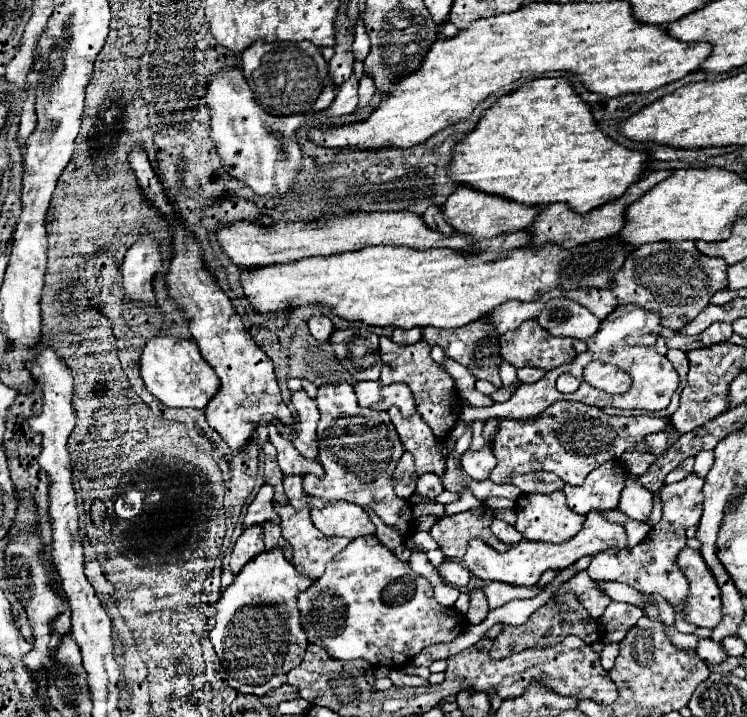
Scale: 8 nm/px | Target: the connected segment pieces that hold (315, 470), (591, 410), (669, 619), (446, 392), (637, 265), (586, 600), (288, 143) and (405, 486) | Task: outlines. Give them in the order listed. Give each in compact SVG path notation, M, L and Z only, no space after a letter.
M270 423L268 425L268 431L270 431L270 443L278 449L278 463L280 463L280 469L284 471L284 475L316 475L316 477L324 477L324 469L318 461L310 461L306 457L302 457L294 445L290 441L286 441L284 437L278 435L276 427Z
M558 401L550 405L536 421L518 423L502 419L500 431L492 439L492 451L498 459L490 473L494 483L508 483L510 477L530 471L552 471L570 485L580 485L586 475L598 465L618 459L624 451L634 447L650 433L664 431L668 419L640 415L640 417L610 417L602 409L576 403Z
M654 594L653 598L658 605L661 620L665 624L674 627L675 626L675 615L674 615L673 608L668 604L668 602L661 595Z
M380 337L380 357L382 357L380 383L382 385L392 383L392 361L394 361L394 381L408 383L420 417L430 425L438 439L446 439L460 421L462 401L454 389L452 377L448 377L448 373L444 373L444 369L430 357L430 345L424 339L414 345L396 345L388 337Z
M692 241L646 243L628 255L628 261L622 265L620 273L616 273L608 289L554 289L546 295L550 299L568 295L588 307L600 321L604 321L618 305L632 303L646 311L660 313L660 323L676 331L690 323L710 303L716 291L728 287L726 269L726 261L700 253Z
M584 571L584 573L578 573L574 579L570 579L568 583L564 583L560 589L572 589L572 591L578 595L580 603L588 609L588 613L590 613L594 619L602 617L604 609L612 603L612 599L610 599L606 593L600 593L600 585L594 583L594 581L588 577L586 571Z
M224 69L208 85L206 103L212 113L210 137L218 145L218 155L230 177L244 181L256 195L278 195L286 199L300 171L302 151L296 141L296 129L302 123L312 123L308 115L276 117L256 105L252 91L238 69Z
M406 451L396 467L396 475L394 475L394 487L396 487L396 495L402 499L408 499L414 489L416 489L416 469L414 469L414 457Z

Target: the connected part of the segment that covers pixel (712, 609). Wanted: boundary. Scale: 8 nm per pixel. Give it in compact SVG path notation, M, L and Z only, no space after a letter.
M690 547L682 549L676 557L678 567L684 571L692 569L688 573L688 605L684 605L684 619L692 621L696 627L708 627L714 629L720 623L722 617L722 603L720 603L720 589L716 585L714 575L706 567L702 555Z

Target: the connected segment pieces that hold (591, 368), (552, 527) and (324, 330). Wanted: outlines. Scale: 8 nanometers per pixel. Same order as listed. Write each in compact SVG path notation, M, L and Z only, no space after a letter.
M592 361L586 369L584 369L584 381L600 391L606 393L626 393L632 379L626 371L618 369L616 365L610 363L600 363L600 361Z
M554 491L550 495L520 495L520 499L516 501L516 531L522 533L524 539L528 541L544 541L544 543L562 543L572 539L584 523L584 515L574 513L568 505L566 505L566 497L562 491Z
M314 315L310 321L308 321L308 329L312 333L312 337L320 343L330 343L330 337L334 333L334 325L328 317L322 317L322 315Z

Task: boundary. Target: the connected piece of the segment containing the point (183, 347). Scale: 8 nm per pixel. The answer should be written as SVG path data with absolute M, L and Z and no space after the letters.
M160 335L146 343L140 359L140 371L146 389L166 407L204 409L220 385L220 379L216 377L214 369L202 359L196 343L176 341L170 335Z

